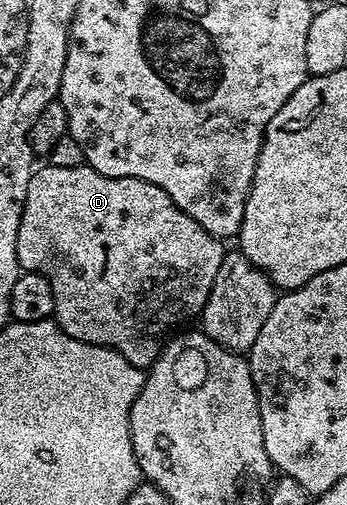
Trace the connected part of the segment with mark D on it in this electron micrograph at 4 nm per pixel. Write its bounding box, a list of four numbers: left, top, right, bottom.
[17,163,225,370]

